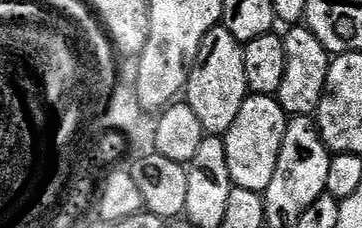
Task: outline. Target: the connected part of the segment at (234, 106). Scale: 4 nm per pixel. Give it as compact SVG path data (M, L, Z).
M225 30L220 31L210 41L205 52L205 59L191 74L191 80L185 89L185 102L193 110L193 114L201 118L204 133L223 136L241 114L243 103L247 101L249 95L243 49L244 45L239 44L237 38L233 38L233 34Z

